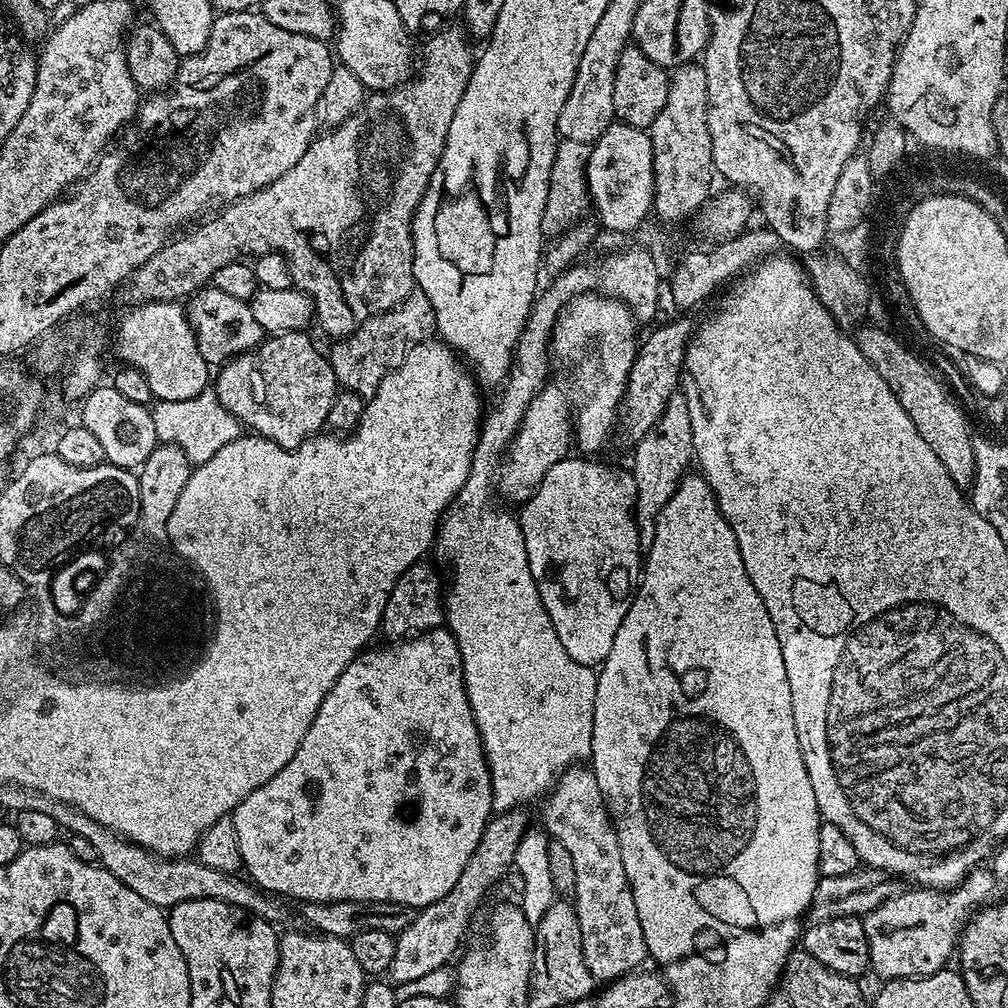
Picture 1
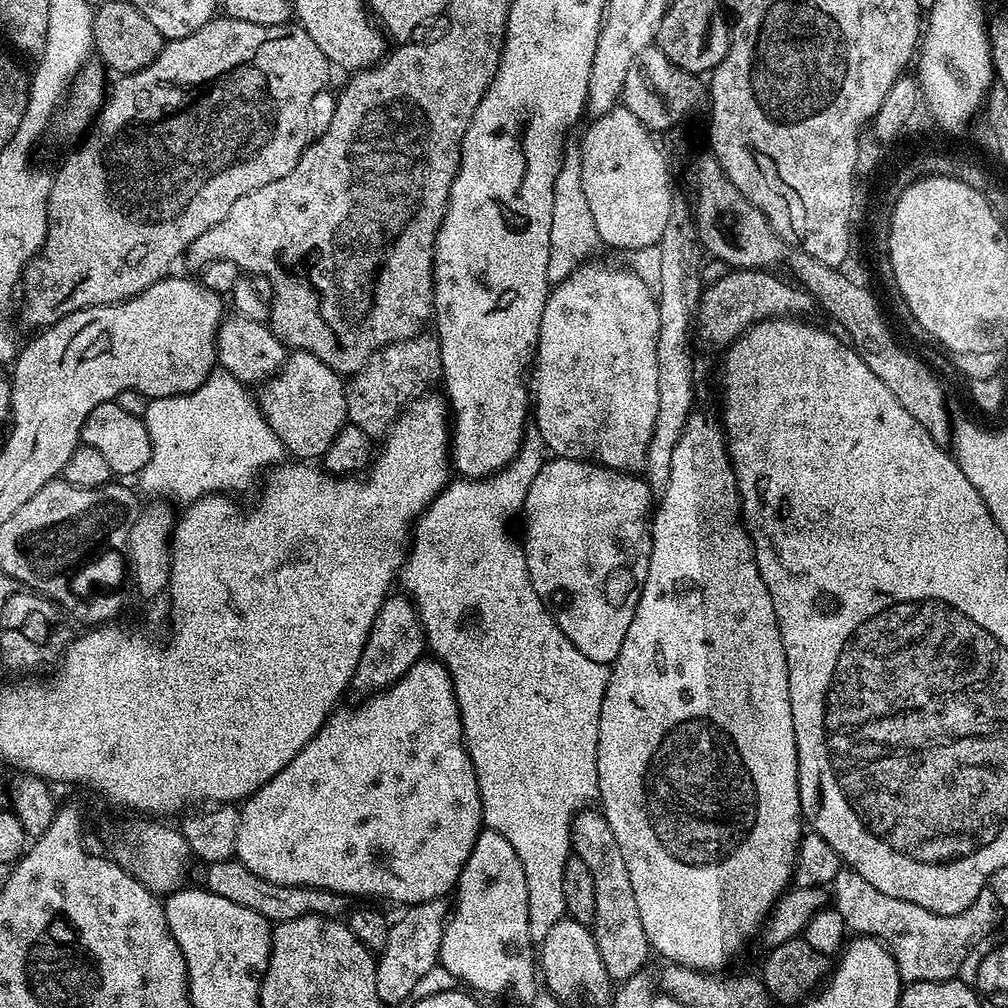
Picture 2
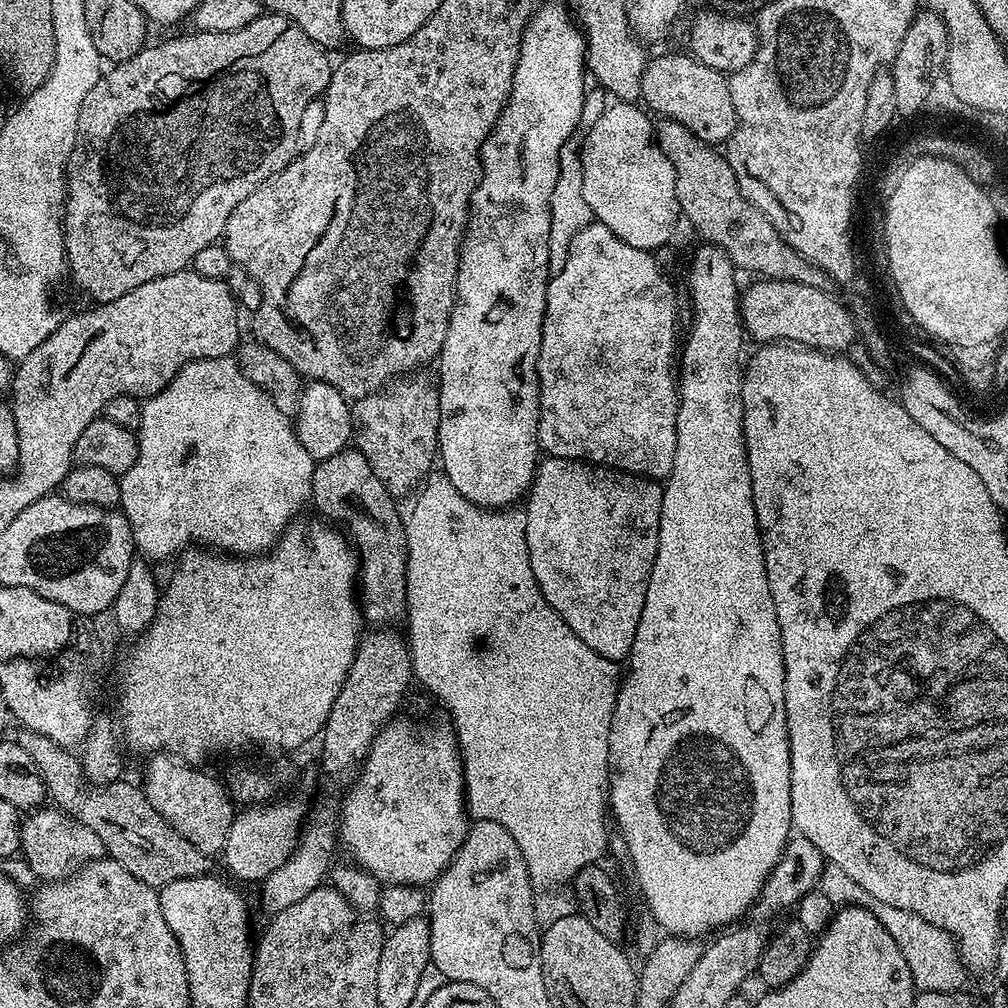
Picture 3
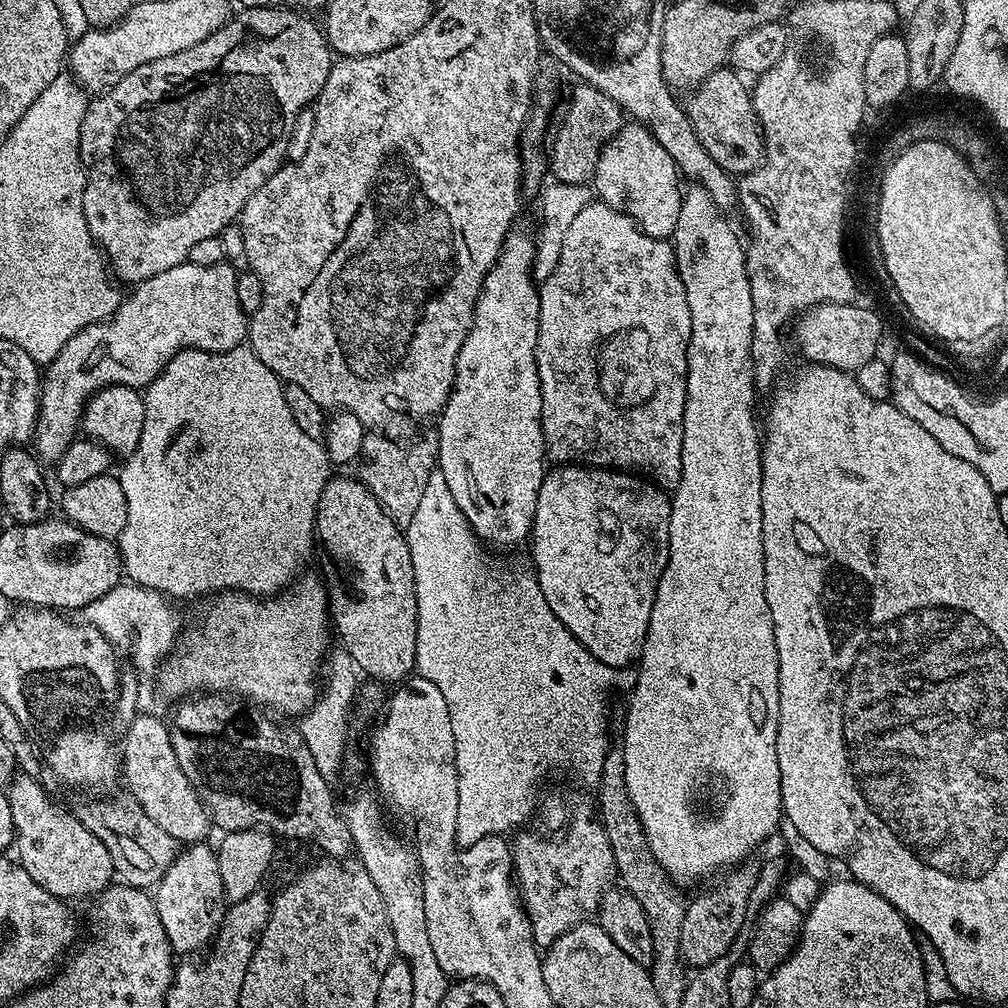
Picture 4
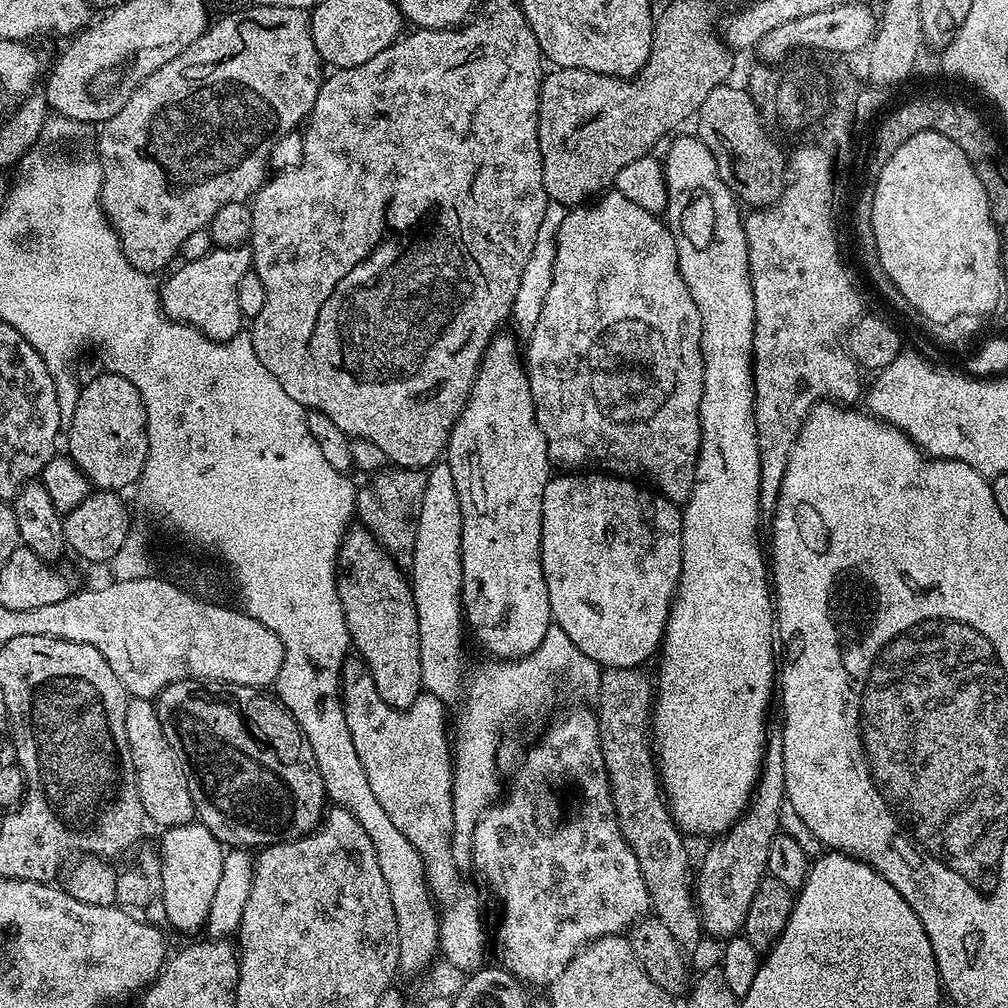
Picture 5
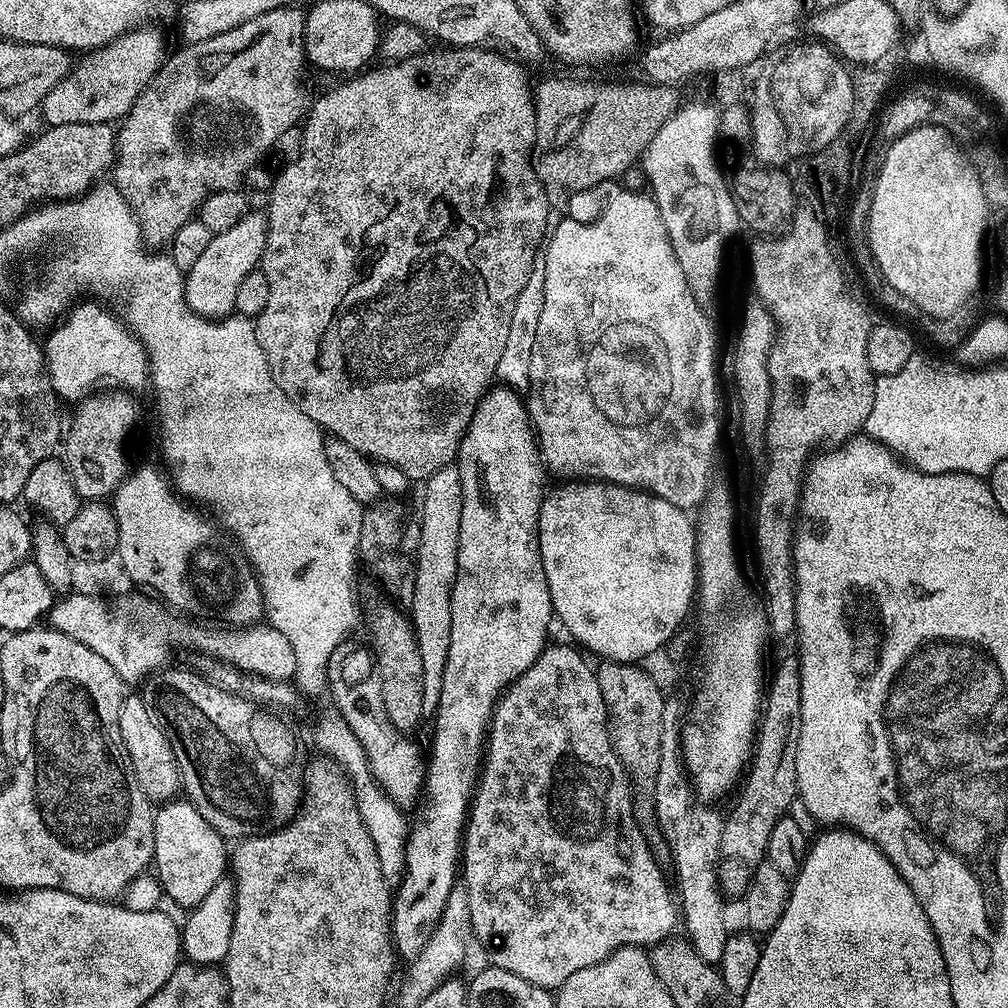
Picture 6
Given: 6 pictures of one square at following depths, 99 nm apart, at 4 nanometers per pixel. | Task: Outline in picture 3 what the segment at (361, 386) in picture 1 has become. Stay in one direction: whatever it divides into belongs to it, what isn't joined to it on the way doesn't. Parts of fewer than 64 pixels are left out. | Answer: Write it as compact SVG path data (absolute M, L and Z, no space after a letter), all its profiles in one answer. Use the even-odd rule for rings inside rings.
M405 374L385 384L378 392L359 397L352 404L355 447L360 449L366 462L370 462L370 470L374 470L374 474L378 474L382 486L386 486L386 490L394 498L408 495L411 497L423 485L438 460L440 389L435 379L427 380L426 377L420 375L424 374Z

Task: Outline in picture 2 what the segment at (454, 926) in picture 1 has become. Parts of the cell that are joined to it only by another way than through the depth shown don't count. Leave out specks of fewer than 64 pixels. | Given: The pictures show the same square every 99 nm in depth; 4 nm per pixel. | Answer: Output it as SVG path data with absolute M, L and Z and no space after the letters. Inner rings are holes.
M447 899L427 900L403 909L397 920L391 921L386 938L386 946L378 953L376 962L376 985L381 1005L400 1004L411 997L414 986L428 972L437 967L442 946L444 926L450 915L450 904Z

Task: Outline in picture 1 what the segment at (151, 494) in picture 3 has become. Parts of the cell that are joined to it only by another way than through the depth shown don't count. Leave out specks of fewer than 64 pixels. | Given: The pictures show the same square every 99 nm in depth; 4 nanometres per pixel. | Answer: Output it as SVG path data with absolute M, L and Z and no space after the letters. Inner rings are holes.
M205 390L194 398L186 398L186 402L159 401L152 408L154 430L157 441L166 444L177 444L186 454L193 466L205 464L222 446L234 442L242 434L240 421L218 402L215 391Z

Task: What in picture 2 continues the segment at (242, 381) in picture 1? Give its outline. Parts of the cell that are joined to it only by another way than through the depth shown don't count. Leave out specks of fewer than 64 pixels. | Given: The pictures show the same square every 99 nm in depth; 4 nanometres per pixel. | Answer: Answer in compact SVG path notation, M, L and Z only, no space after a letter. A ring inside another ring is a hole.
M297 351L285 359L277 375L269 376L259 385L260 413L266 418L270 430L278 434L289 457L300 462L315 461L315 456L316 459L323 457L348 419L345 387L340 373L326 366L326 362L314 358L309 352Z

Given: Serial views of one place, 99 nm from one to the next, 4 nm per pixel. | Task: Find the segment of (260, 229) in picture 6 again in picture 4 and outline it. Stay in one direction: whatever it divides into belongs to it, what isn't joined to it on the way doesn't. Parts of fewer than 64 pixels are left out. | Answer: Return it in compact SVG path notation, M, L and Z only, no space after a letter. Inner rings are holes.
M227 262L214 266L179 264L135 285L129 291L132 293L121 299L115 314L74 334L42 376L35 455L44 462L60 460L77 439L86 403L104 387L117 384L143 390L162 374L170 358L187 348L228 352L241 347L249 335L250 320L238 306L237 275Z

